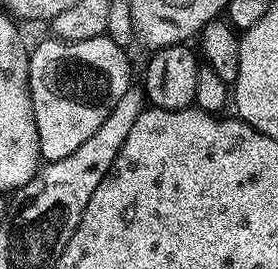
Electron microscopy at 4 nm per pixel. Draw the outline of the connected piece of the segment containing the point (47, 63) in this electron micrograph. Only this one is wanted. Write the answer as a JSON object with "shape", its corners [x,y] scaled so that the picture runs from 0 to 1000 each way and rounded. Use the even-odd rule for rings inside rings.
{"shape":[[[385,134],[277,156],[169,152],[112,175],[101,208],[101,338],[122,401],[122,461],[137,461],[144,584],[158,602],[191,602],[281,565],[281,550],[295,550],[295,535],[309,535],[309,520],[353,491],[381,431],[396,431],[410,387],[424,387],[439,342],[453,342],[468,290],[450,175],[410,164],[410,149]]]}

